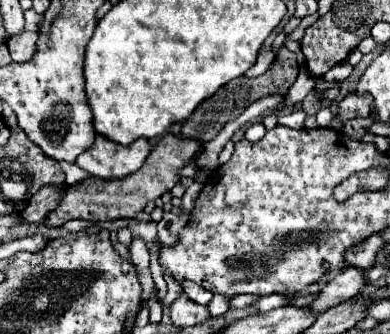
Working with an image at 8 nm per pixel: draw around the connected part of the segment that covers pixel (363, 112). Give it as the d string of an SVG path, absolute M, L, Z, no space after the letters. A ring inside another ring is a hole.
M347 94L341 102L339 102L339 118L331 122L333 128L339 128L341 124L345 124L351 118L367 118L371 112L371 96L369 94Z

